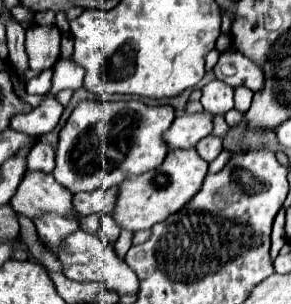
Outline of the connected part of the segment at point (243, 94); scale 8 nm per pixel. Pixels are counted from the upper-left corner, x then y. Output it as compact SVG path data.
M239 86L235 90L235 110L245 114L249 110L249 106L251 106L251 100L253 100L253 92L247 90L245 86Z

